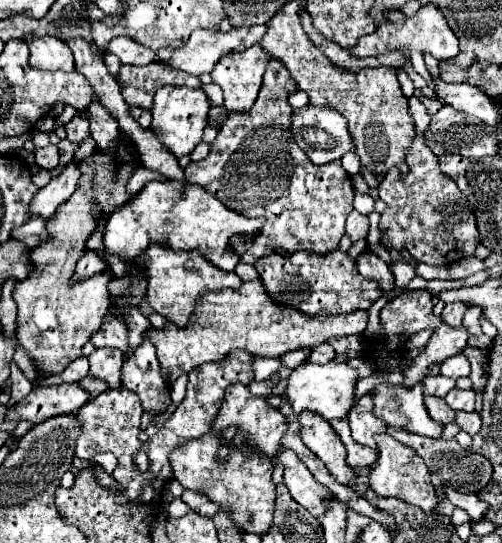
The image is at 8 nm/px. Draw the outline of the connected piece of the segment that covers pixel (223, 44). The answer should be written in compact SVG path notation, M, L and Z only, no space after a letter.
M266 25L240 27L240 29L232 27L228 33L196 29L190 35L190 41L174 51L168 65L186 71L190 75L210 73L224 53L244 51L246 47L258 43L264 33Z

